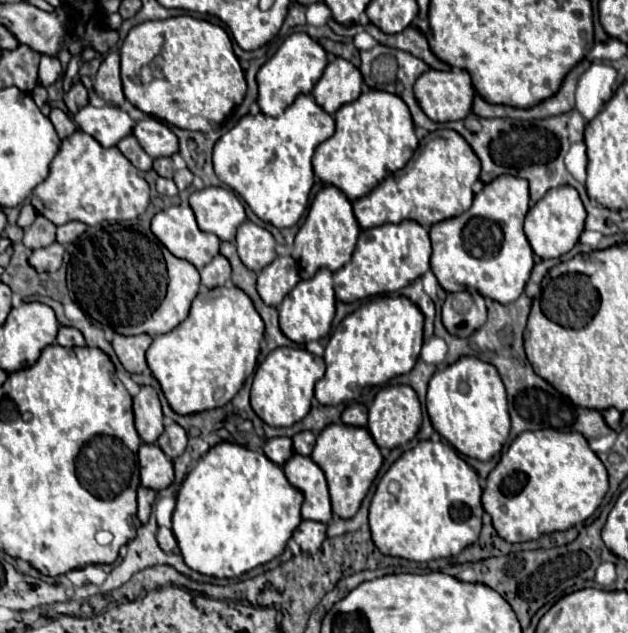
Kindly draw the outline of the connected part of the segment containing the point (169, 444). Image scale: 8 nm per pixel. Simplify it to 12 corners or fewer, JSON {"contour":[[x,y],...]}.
{"contour":[[169,421],[157,443],[169,459],[183,455],[187,433]]}

